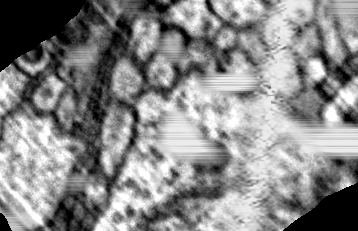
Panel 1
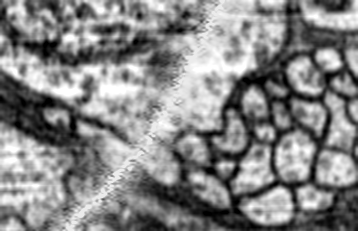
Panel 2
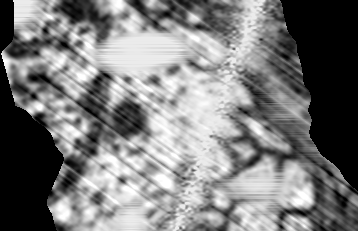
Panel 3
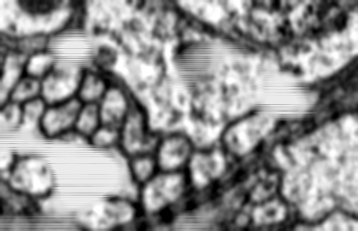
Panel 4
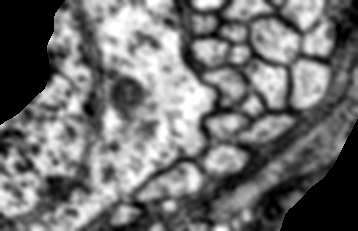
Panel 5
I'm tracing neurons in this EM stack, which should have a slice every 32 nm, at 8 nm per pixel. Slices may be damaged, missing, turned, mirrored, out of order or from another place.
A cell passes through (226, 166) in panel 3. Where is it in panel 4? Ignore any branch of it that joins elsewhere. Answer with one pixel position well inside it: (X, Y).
(133, 142)

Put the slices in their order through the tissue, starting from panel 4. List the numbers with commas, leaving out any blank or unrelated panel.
4, 1, 2, 5, 3

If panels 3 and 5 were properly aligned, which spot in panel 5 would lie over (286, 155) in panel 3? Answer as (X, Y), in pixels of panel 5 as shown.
(295, 109)

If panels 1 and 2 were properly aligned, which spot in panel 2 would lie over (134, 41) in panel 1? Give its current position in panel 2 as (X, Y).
(192, 187)

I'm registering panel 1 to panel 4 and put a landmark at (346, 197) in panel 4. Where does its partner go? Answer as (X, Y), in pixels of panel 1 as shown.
(0, 152)

